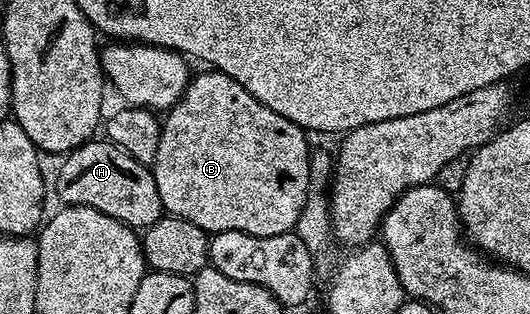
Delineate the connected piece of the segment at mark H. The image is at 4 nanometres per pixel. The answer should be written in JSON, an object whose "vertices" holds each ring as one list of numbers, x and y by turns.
{"vertices":[[91,138,79,148,65,153,61,160,62,165,58,168,58,196,63,205,86,204,135,230,148,229,162,219,164,209,160,202,160,190,156,190,153,171,109,140]]}

